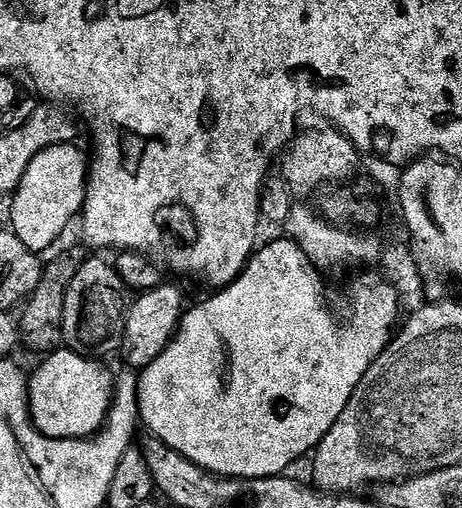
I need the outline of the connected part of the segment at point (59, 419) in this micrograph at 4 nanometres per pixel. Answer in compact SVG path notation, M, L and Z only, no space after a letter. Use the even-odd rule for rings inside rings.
M62 348L40 359L41 367L34 374L28 375L29 380L29 415L40 434L48 438L83 438L92 439L93 433L104 427L115 406L115 378L101 367L100 361L84 358L74 350Z

